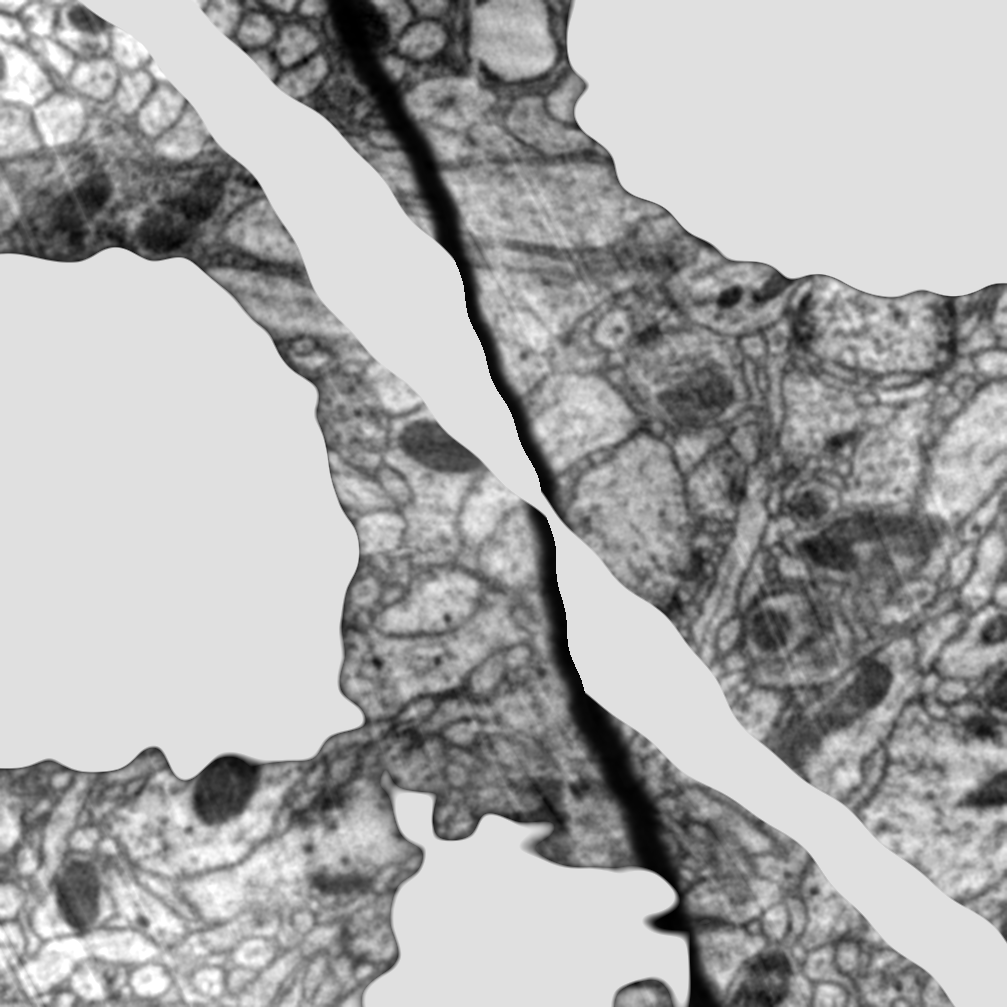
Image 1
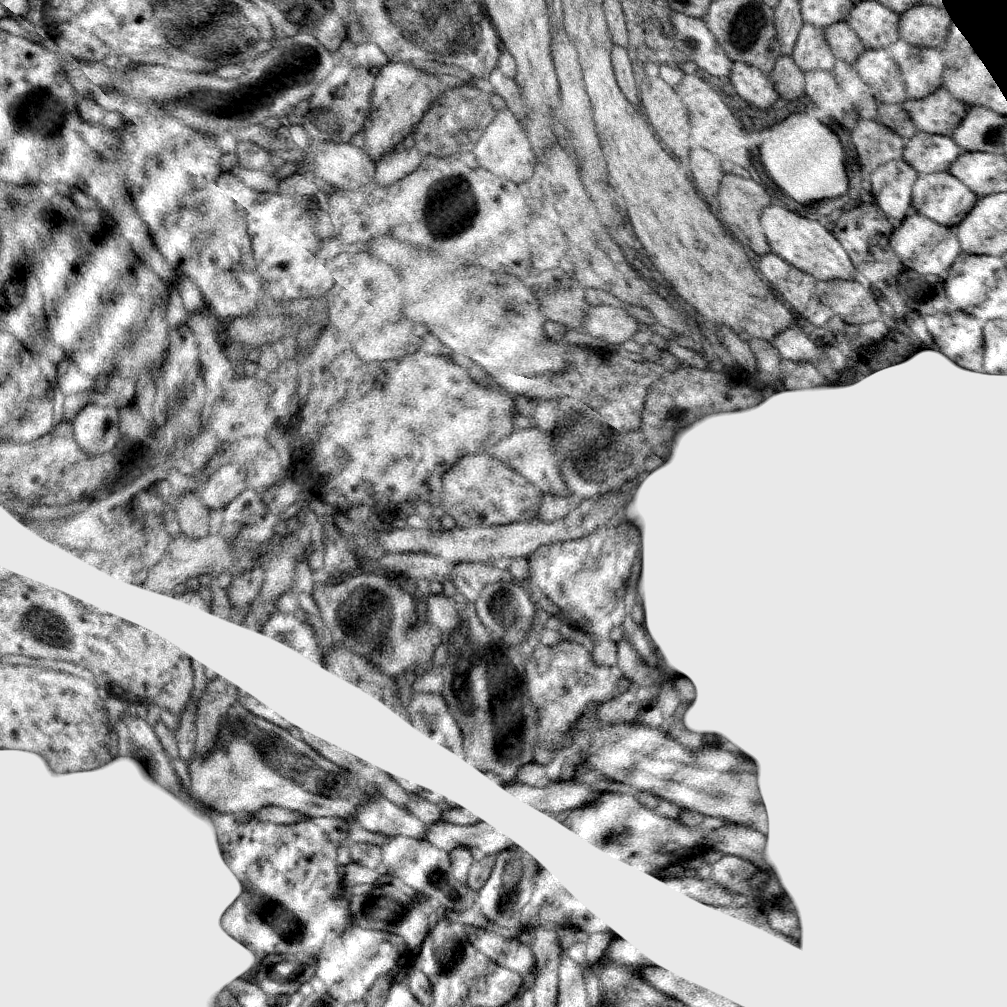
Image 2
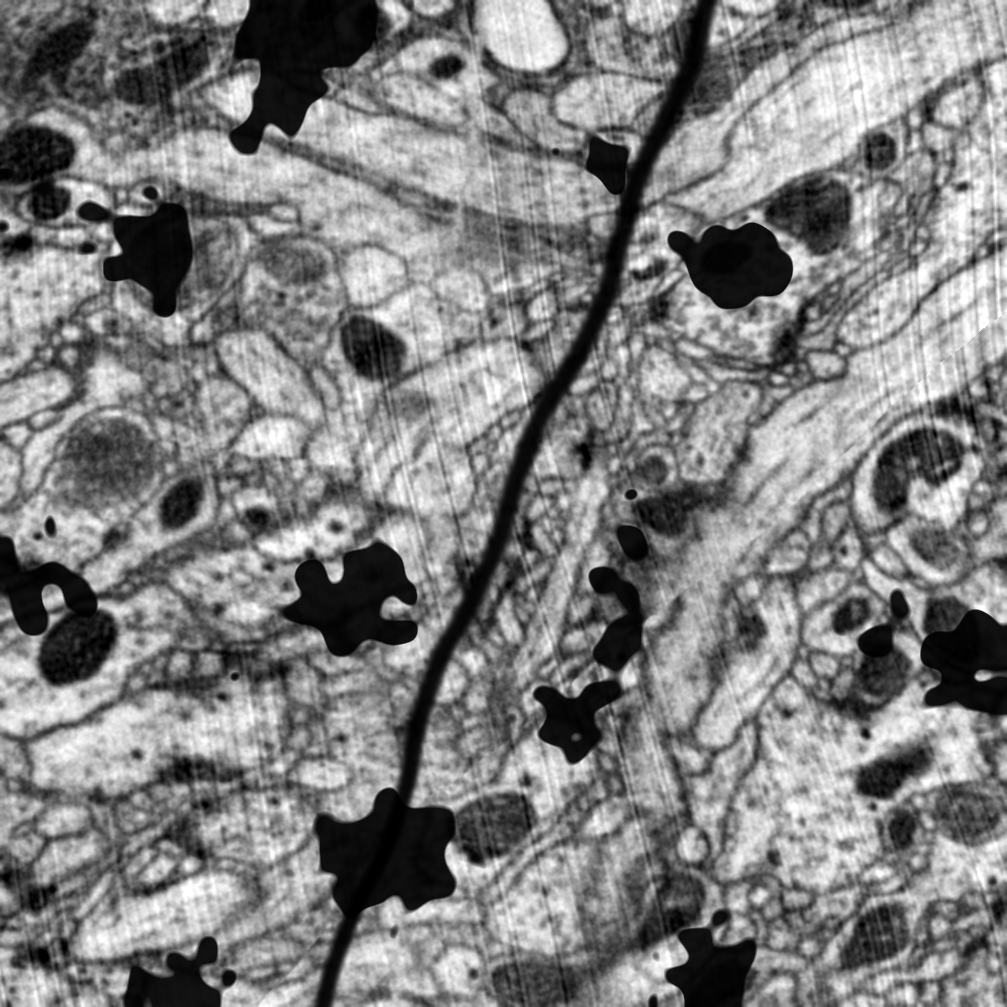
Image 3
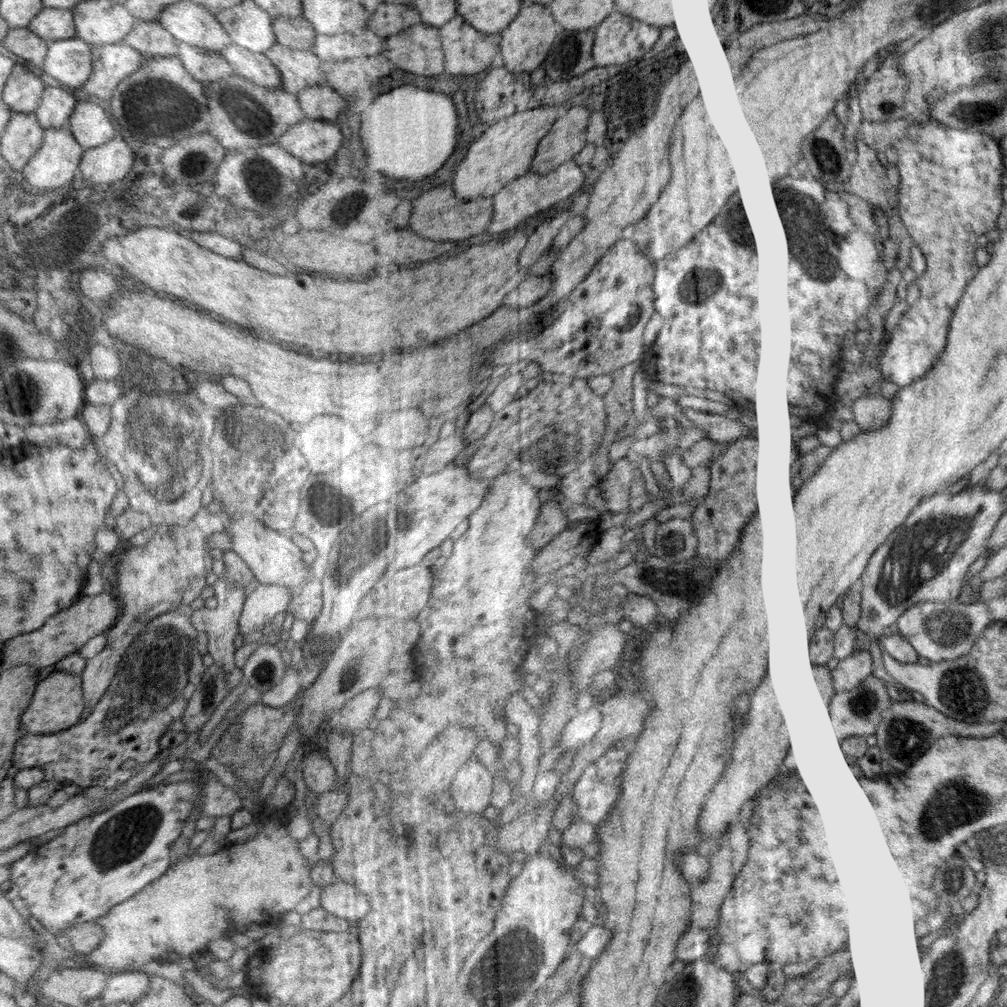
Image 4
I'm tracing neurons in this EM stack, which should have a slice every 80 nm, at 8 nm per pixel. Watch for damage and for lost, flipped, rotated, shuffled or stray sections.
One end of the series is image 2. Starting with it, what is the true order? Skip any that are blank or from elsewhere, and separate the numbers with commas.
2, 1, 3, 4

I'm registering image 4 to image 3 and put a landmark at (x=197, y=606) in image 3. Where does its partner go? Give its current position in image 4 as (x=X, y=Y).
(x=224, y=773)

